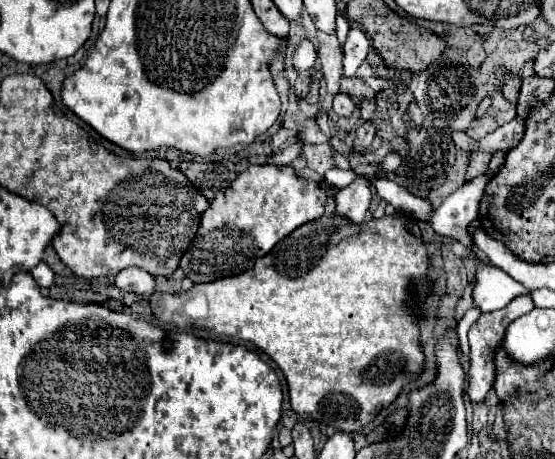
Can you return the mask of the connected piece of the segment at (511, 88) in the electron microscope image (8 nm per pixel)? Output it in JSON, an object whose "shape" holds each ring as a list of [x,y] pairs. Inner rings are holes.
{"shape":[[[511,77],[511,79],[507,79],[507,81],[503,83],[503,95],[505,95],[509,101],[517,103],[517,99],[519,99],[519,87],[521,87],[521,79],[519,79],[519,77]]]}

